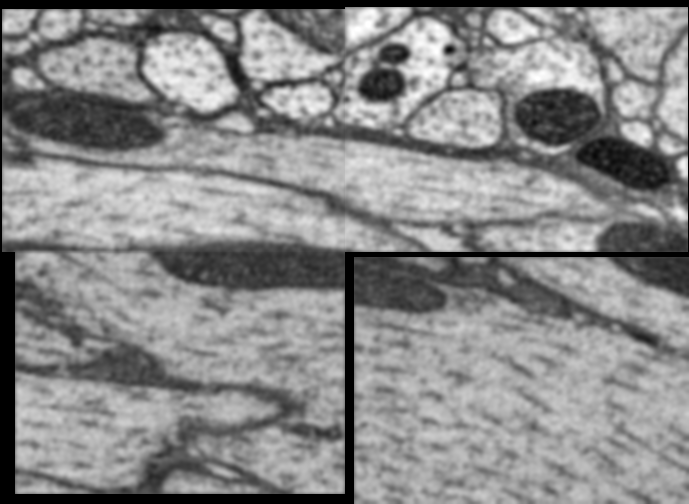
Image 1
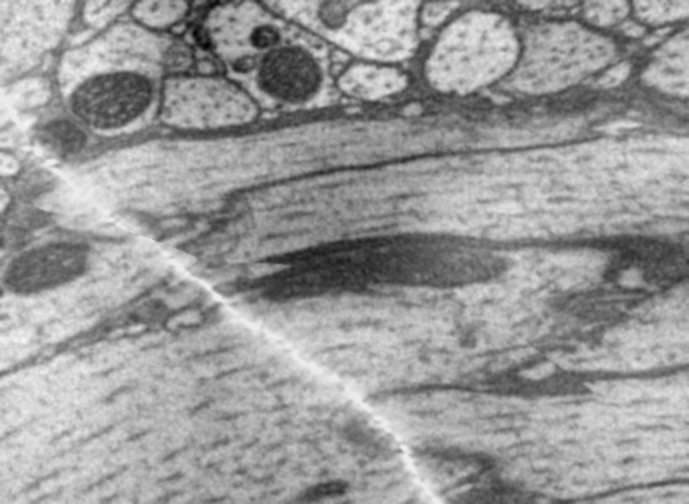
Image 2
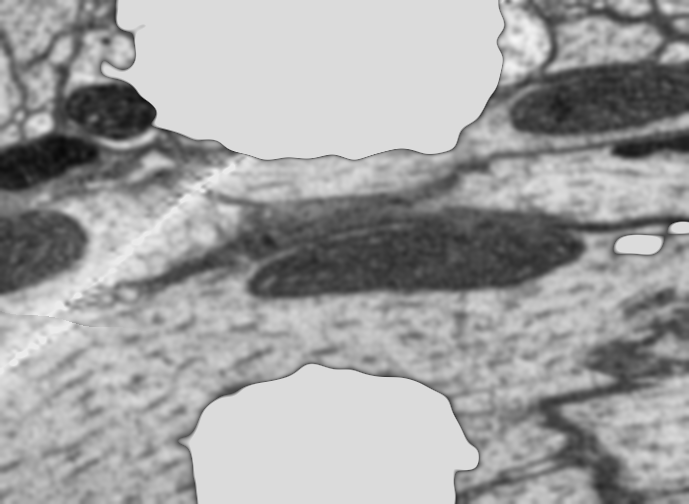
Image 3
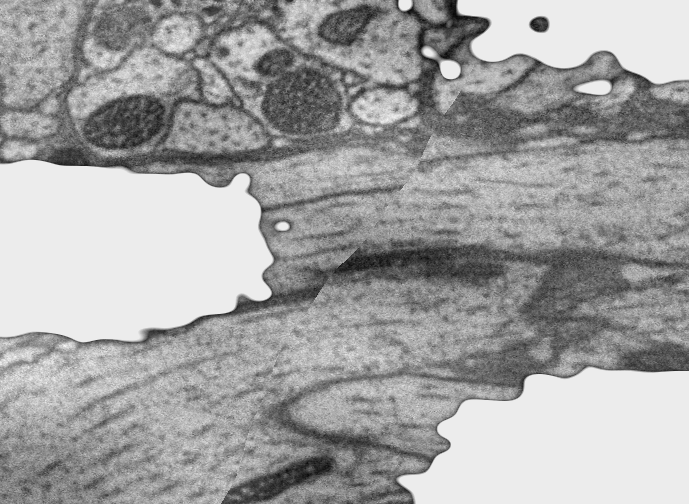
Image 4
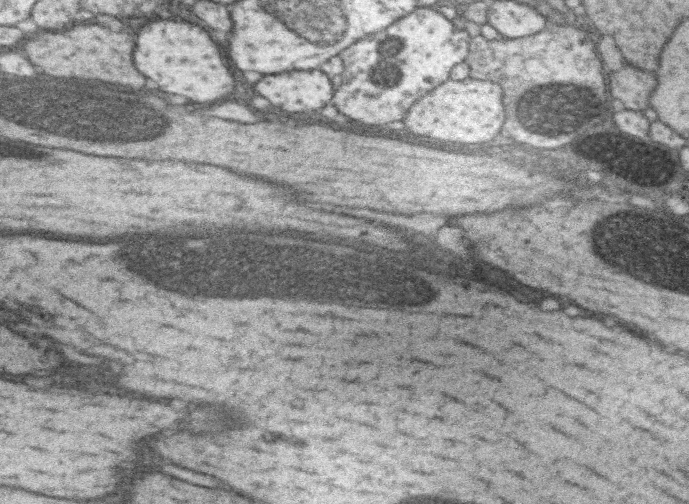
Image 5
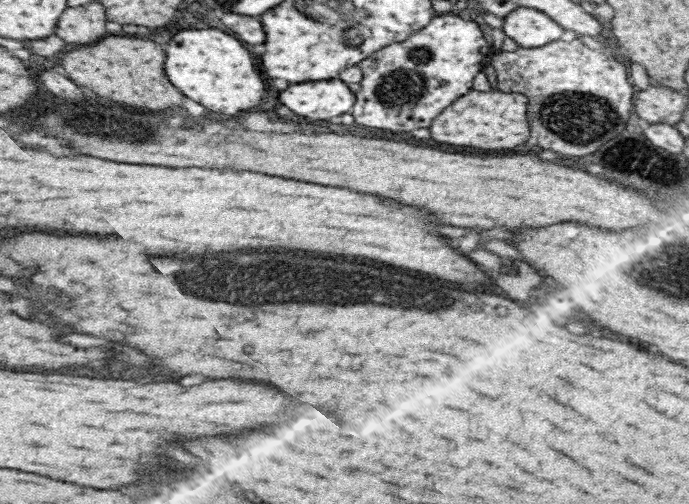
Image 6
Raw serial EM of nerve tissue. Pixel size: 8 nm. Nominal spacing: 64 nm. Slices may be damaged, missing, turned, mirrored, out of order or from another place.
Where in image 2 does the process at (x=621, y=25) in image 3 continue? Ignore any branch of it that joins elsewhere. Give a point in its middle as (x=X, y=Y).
(x=555, y=56)

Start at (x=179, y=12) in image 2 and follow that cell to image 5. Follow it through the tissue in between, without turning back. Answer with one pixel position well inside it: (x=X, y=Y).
(x=514, y=21)

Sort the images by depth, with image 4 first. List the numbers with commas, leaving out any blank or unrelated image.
4, 2, 6, 1, 5, 3

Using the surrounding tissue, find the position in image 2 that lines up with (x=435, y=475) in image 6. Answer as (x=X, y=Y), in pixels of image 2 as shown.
(x=279, y=472)

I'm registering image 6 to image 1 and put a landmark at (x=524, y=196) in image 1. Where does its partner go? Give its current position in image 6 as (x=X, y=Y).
(x=546, y=197)

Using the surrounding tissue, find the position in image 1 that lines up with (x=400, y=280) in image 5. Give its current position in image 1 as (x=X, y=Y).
(x=409, y=285)

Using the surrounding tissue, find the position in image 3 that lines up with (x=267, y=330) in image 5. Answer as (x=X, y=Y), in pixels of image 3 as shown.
(x=414, y=322)

